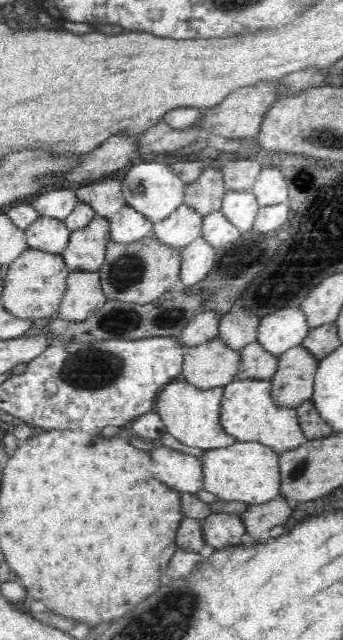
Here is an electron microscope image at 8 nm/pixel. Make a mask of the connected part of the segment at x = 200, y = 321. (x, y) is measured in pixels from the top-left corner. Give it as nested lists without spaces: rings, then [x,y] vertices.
[[[212,311],[197,314],[180,331],[179,343],[184,347],[193,347],[216,338],[219,334],[220,318],[221,316]]]

